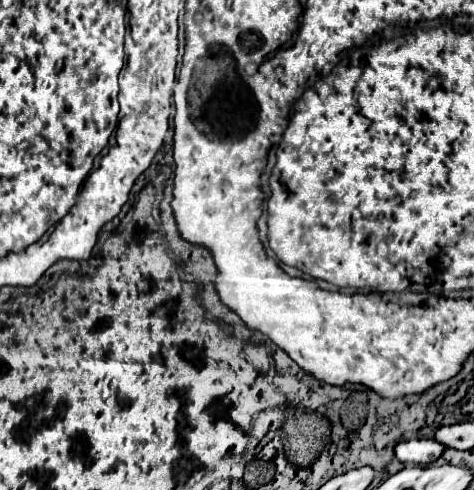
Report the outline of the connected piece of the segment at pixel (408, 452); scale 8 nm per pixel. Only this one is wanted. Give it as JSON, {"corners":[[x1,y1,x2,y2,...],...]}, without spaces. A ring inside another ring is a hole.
{"corners":[[421,438,421,440,407,440,395,446,395,456,401,462,411,464,431,464,443,454,445,446,433,438]]}

